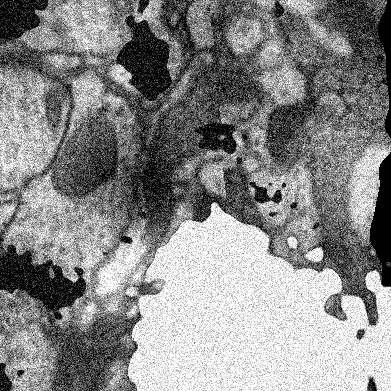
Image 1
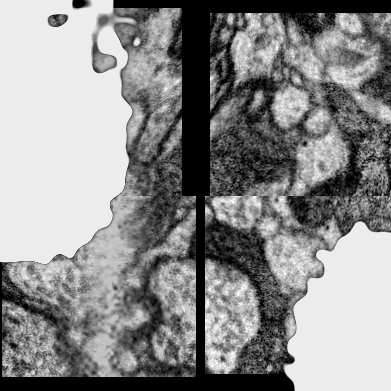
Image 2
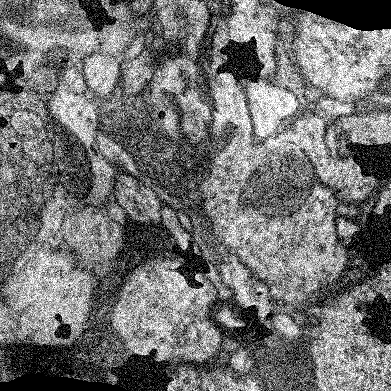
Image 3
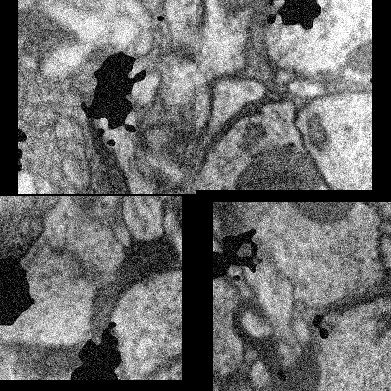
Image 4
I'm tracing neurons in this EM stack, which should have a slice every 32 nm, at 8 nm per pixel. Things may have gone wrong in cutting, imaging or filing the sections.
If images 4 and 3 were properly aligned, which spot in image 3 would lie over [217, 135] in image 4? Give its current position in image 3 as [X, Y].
[220, 142]

